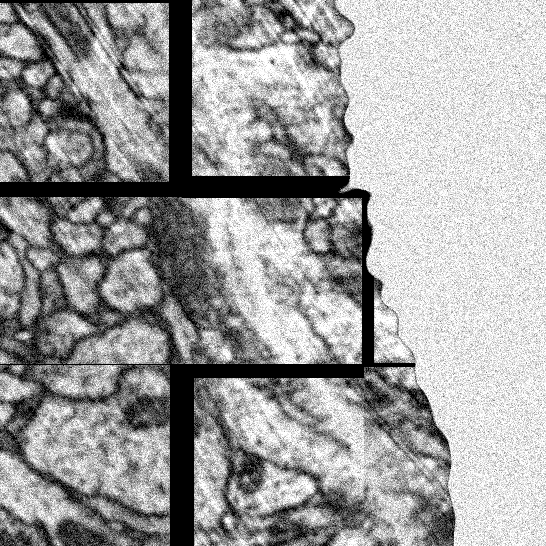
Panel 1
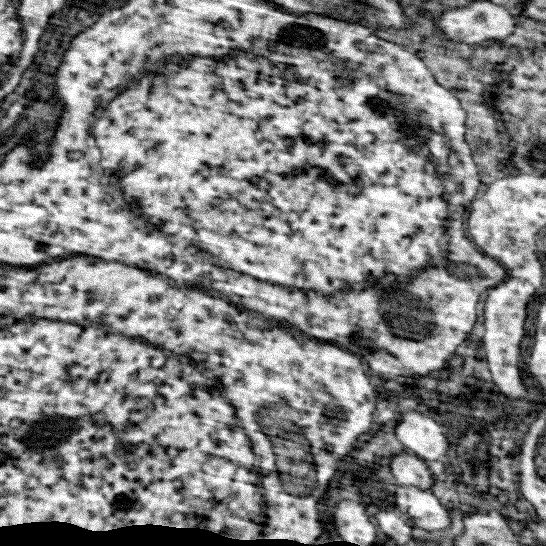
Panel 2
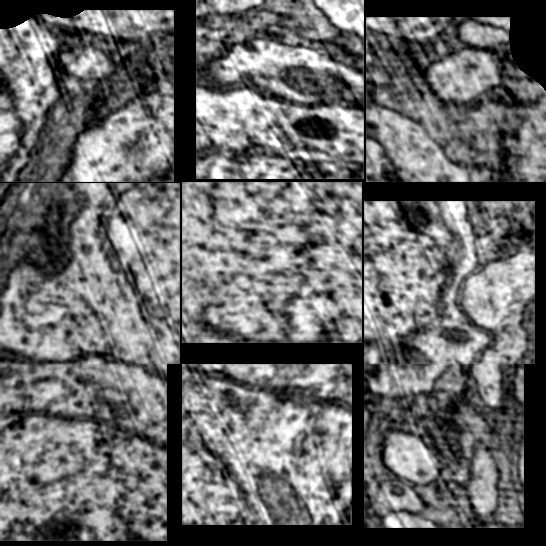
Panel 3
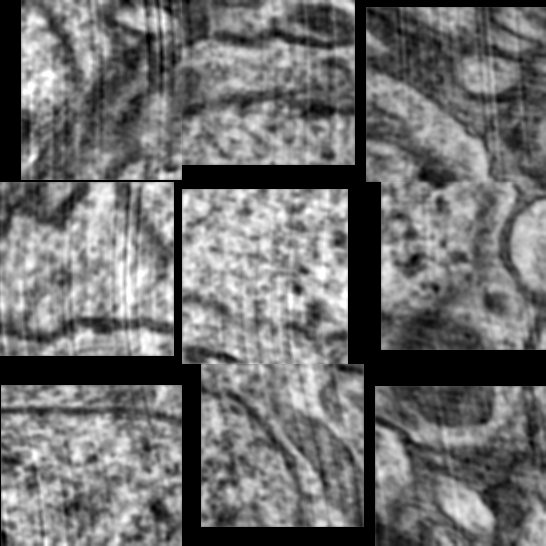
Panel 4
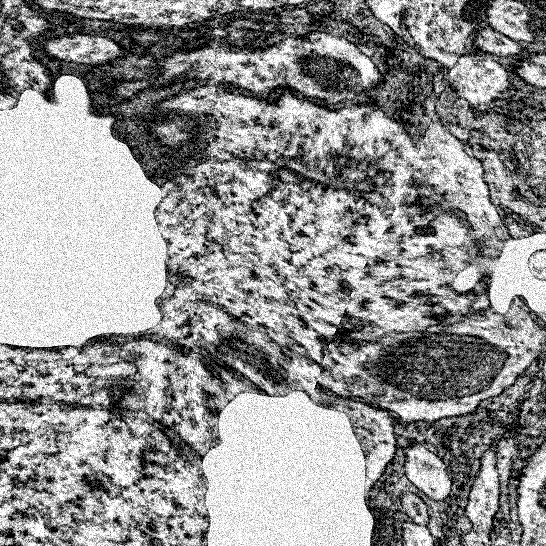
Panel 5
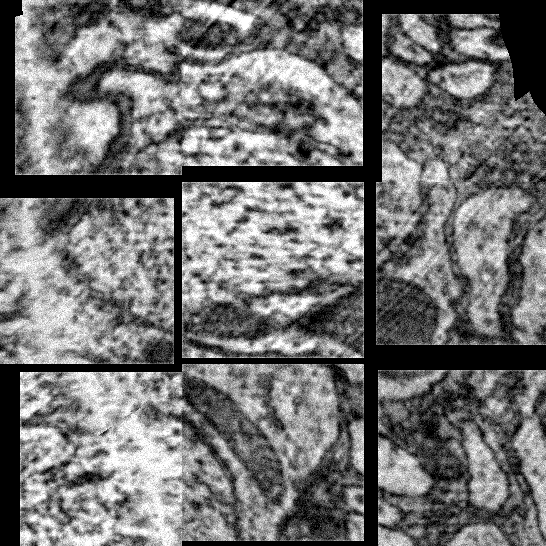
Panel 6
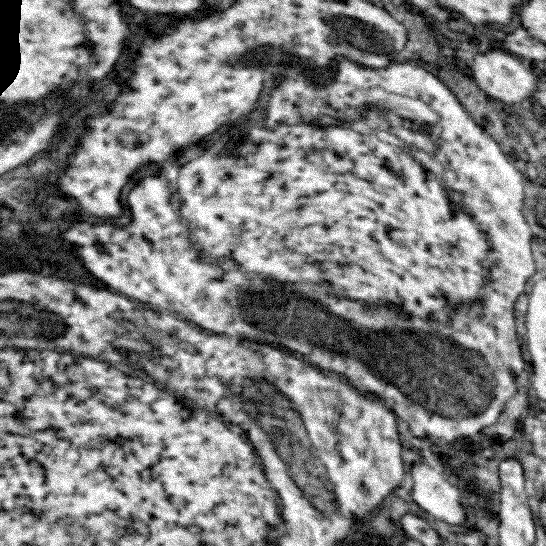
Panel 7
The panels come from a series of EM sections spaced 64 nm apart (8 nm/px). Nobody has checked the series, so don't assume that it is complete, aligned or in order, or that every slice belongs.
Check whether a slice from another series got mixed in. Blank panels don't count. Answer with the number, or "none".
1

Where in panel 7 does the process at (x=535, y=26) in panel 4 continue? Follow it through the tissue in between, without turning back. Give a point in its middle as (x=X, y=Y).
(x=542, y=18)

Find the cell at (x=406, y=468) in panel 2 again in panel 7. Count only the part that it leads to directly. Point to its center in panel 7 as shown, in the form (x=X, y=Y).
(x=416, y=528)

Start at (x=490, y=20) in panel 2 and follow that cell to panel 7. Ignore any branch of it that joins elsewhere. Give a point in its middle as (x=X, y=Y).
(x=500, y=76)

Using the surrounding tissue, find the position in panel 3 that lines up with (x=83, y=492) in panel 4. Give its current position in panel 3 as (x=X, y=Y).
(x=50, y=517)

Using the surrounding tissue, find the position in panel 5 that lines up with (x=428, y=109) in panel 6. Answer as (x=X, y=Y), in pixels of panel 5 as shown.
(x=499, y=100)

